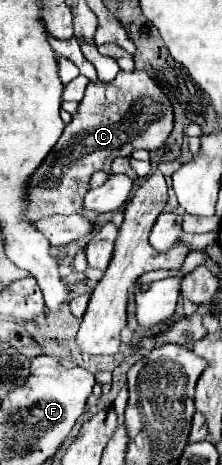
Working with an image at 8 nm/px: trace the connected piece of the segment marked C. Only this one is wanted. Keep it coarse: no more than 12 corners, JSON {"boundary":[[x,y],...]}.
{"boundary":[[146,71],[90,83],[36,169],[28,219],[74,215],[90,177],[156,151],[174,109]]}

